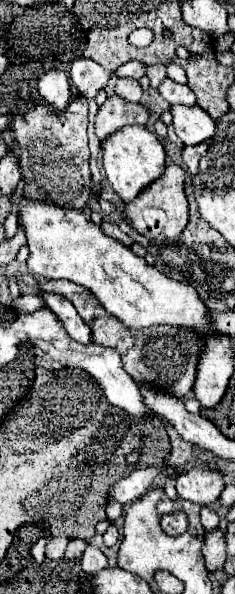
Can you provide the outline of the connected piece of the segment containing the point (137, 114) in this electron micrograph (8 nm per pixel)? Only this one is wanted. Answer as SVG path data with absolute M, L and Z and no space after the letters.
M118 96L108 98L106 104L98 110L96 118L96 136L104 142L110 134L118 132L126 124L140 124L144 126L150 118L150 112L142 104L126 102Z

